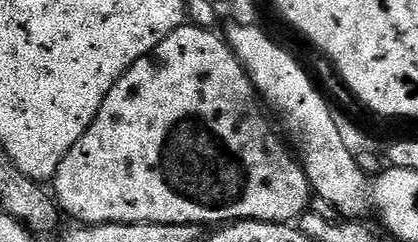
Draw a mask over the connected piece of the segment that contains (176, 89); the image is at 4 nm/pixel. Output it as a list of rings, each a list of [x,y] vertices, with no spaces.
[[[184,26],[179,28],[173,34],[169,34],[169,38],[165,38],[165,42],[161,42],[151,51],[148,56],[141,58],[135,65],[127,71],[126,74],[113,86],[113,90],[109,90],[109,94],[105,98],[105,102],[101,102],[101,110],[97,114],[97,118],[93,118],[93,122],[89,126],[89,130],[85,130],[85,134],[81,134],[81,138],[77,138],[77,146],[73,146],[73,150],[69,150],[69,154],[65,154],[65,158],[61,162],[61,166],[57,170],[53,181],[53,195],[62,211],[72,216],[72,221],[84,224],[201,224],[206,225],[207,220],[223,220],[219,222],[234,222],[237,220],[264,220],[270,224],[285,224],[295,222],[308,211],[307,203],[313,200],[311,184],[307,181],[307,175],[303,172],[302,163],[293,155],[292,149],[279,141],[277,133],[271,129],[271,124],[267,121],[268,113],[261,107],[260,97],[255,91],[255,86],[251,79],[247,77],[247,72],[243,68],[243,63],[235,57],[235,51],[227,45],[226,39],[222,35],[218,36],[218,31],[209,28],[200,28],[198,26]]]

